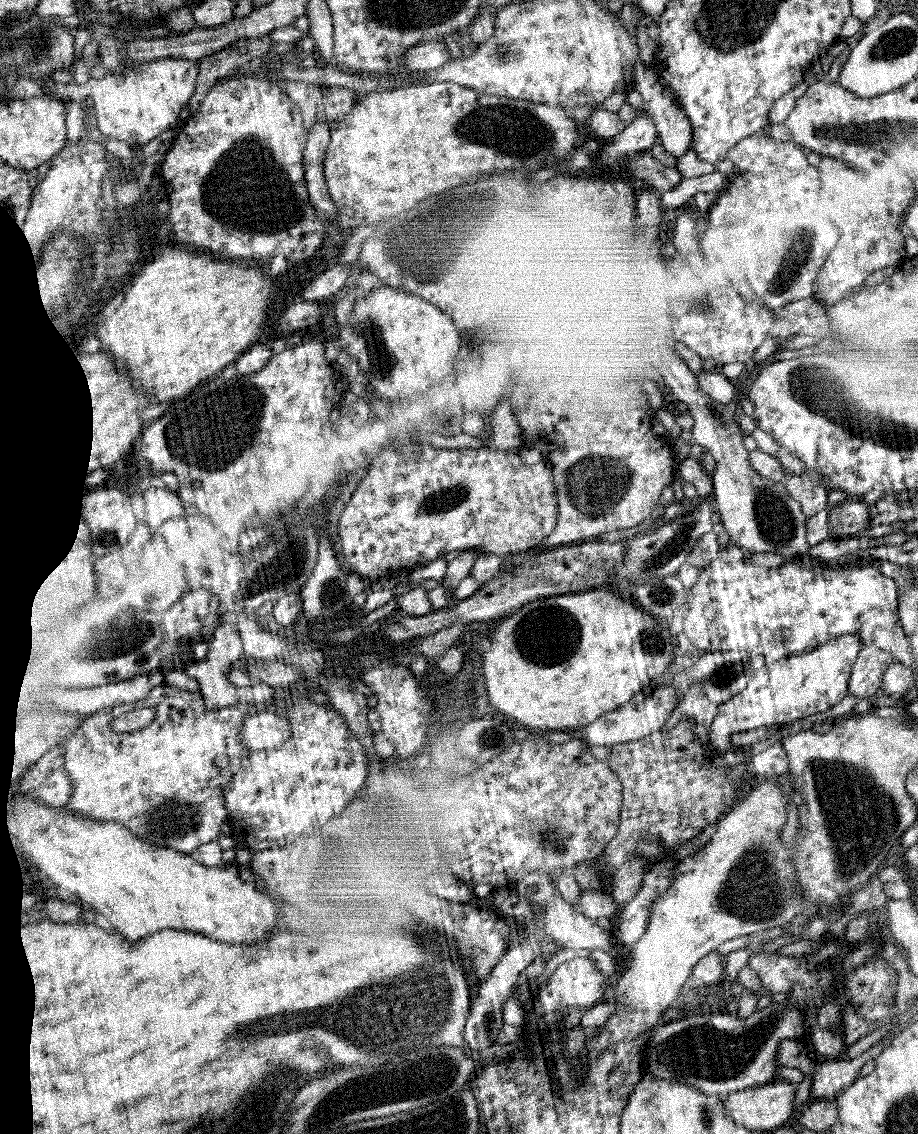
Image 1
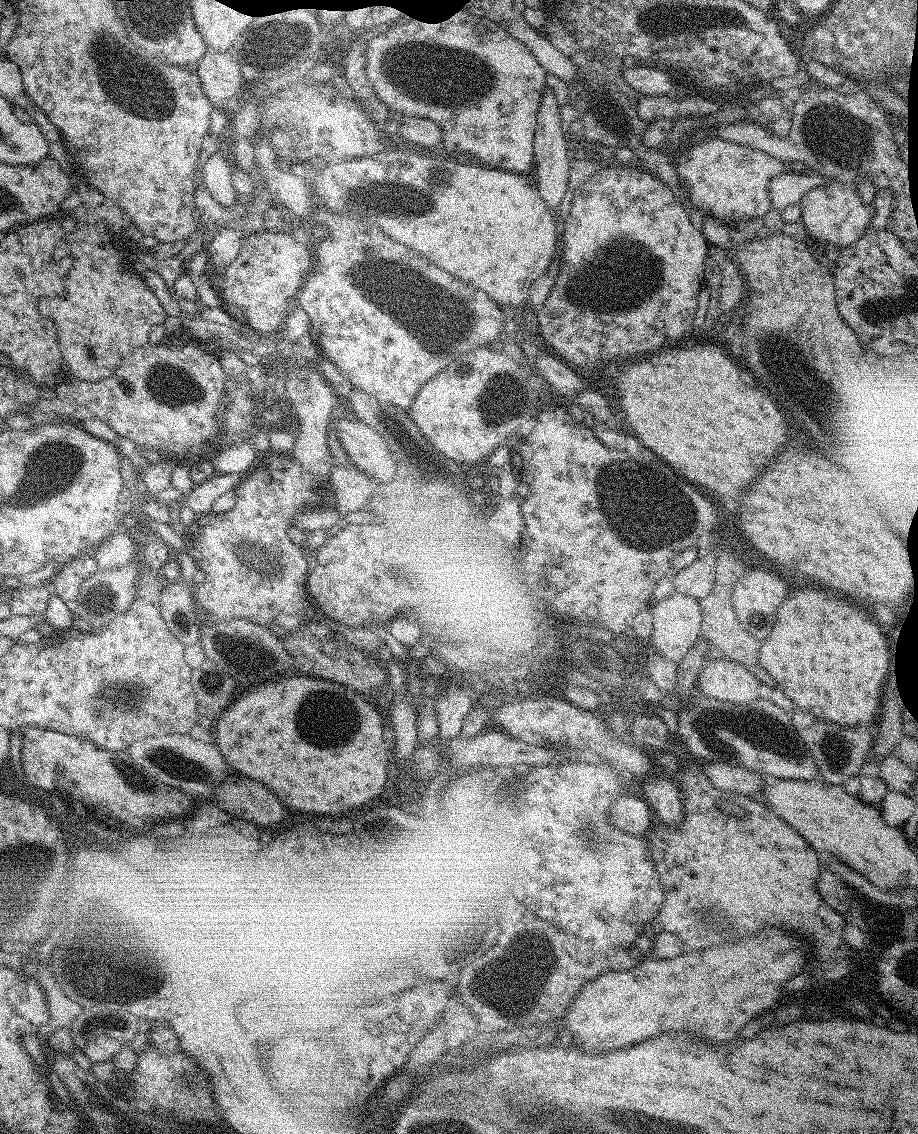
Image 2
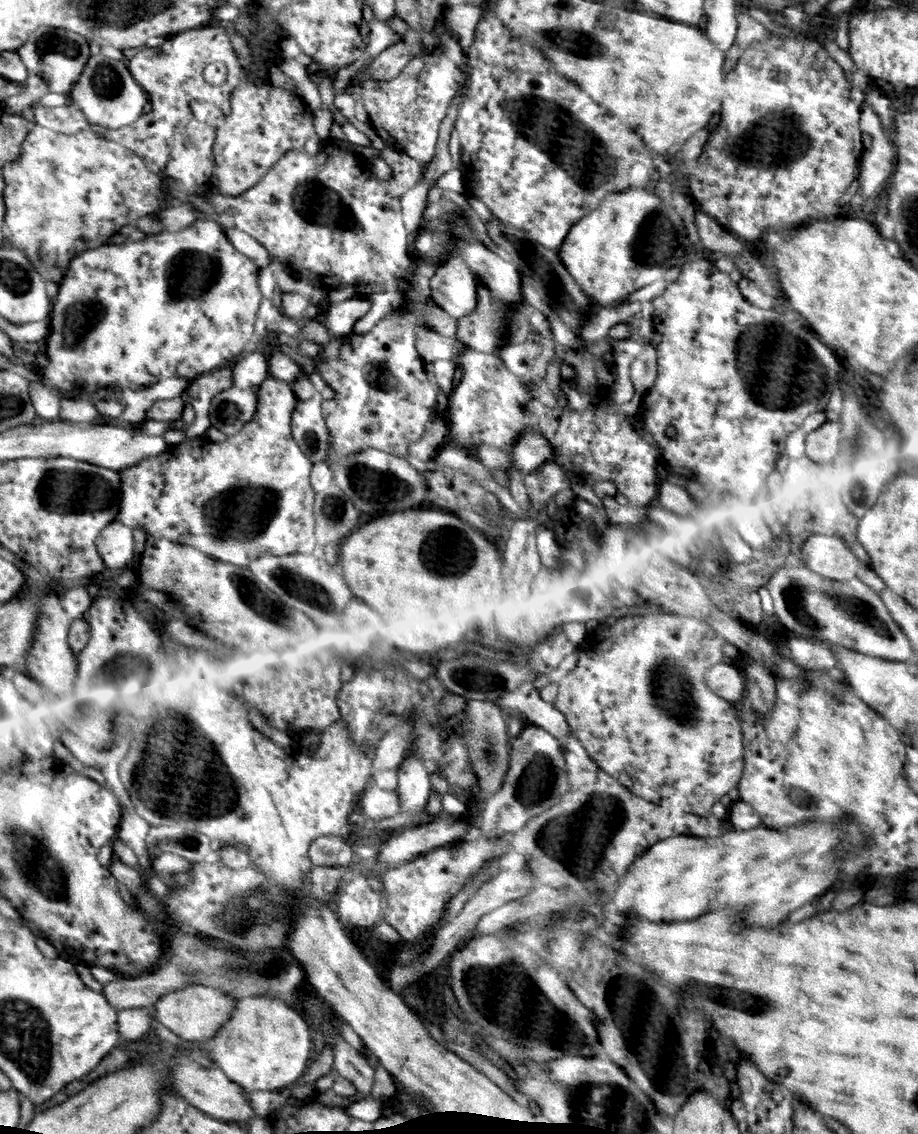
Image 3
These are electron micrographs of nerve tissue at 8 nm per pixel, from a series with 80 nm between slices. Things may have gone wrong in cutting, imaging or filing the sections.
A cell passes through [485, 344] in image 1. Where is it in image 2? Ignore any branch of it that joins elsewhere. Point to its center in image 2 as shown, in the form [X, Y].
[365, 449]

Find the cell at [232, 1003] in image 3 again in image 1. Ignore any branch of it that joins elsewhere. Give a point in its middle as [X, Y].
[764, 1108]

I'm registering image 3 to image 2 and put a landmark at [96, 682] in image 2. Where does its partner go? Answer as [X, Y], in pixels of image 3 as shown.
[218, 494]

